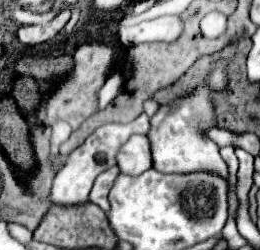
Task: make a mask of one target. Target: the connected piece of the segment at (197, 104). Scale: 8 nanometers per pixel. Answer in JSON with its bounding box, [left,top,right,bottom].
[149,61,229,183]

